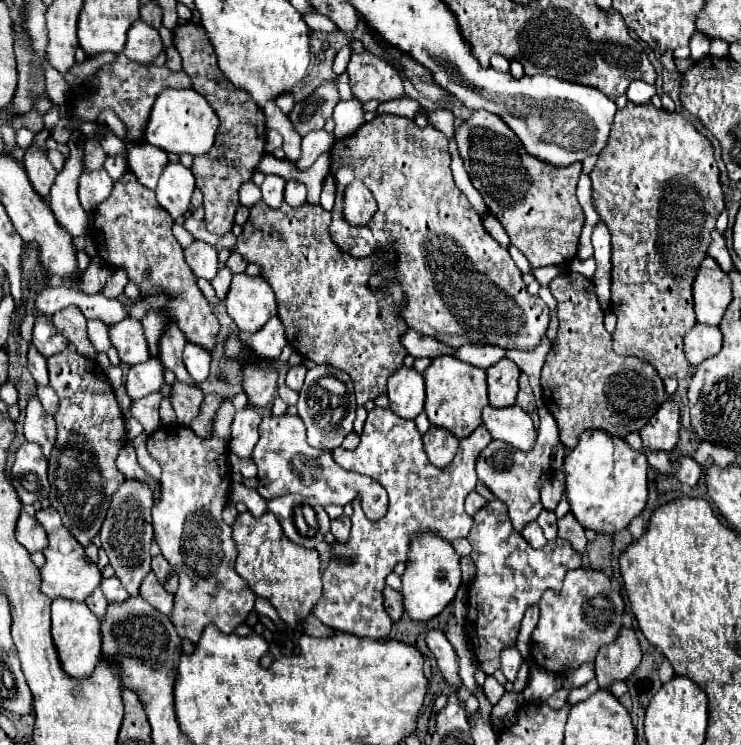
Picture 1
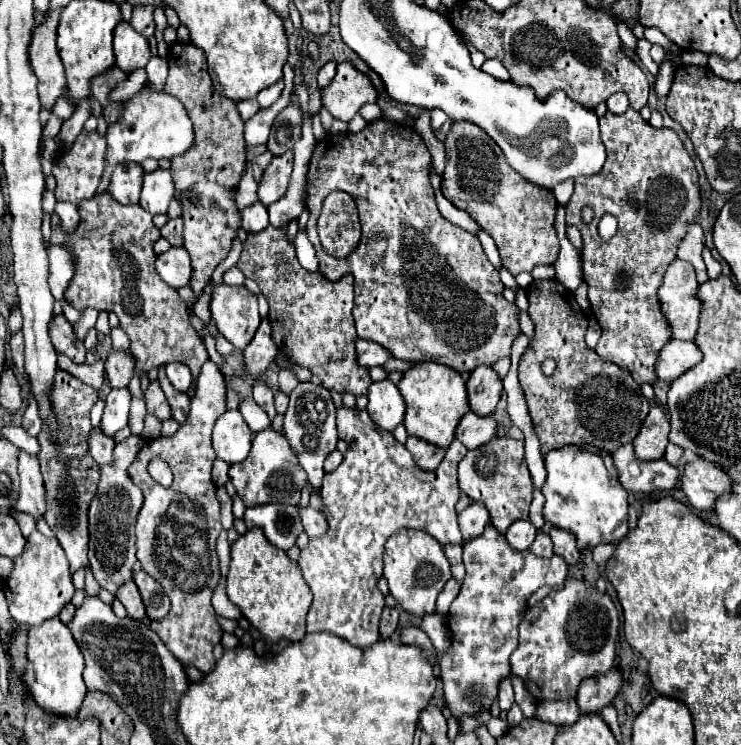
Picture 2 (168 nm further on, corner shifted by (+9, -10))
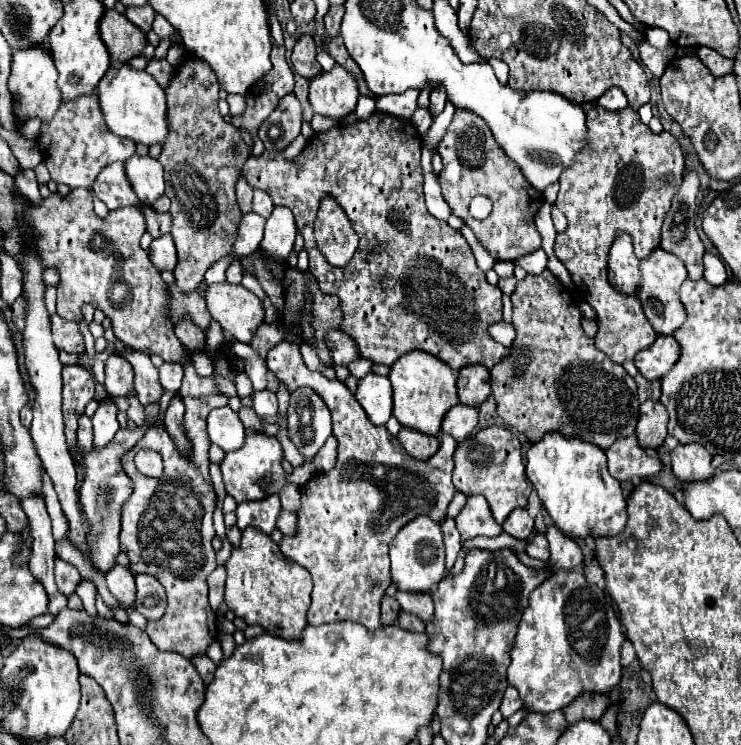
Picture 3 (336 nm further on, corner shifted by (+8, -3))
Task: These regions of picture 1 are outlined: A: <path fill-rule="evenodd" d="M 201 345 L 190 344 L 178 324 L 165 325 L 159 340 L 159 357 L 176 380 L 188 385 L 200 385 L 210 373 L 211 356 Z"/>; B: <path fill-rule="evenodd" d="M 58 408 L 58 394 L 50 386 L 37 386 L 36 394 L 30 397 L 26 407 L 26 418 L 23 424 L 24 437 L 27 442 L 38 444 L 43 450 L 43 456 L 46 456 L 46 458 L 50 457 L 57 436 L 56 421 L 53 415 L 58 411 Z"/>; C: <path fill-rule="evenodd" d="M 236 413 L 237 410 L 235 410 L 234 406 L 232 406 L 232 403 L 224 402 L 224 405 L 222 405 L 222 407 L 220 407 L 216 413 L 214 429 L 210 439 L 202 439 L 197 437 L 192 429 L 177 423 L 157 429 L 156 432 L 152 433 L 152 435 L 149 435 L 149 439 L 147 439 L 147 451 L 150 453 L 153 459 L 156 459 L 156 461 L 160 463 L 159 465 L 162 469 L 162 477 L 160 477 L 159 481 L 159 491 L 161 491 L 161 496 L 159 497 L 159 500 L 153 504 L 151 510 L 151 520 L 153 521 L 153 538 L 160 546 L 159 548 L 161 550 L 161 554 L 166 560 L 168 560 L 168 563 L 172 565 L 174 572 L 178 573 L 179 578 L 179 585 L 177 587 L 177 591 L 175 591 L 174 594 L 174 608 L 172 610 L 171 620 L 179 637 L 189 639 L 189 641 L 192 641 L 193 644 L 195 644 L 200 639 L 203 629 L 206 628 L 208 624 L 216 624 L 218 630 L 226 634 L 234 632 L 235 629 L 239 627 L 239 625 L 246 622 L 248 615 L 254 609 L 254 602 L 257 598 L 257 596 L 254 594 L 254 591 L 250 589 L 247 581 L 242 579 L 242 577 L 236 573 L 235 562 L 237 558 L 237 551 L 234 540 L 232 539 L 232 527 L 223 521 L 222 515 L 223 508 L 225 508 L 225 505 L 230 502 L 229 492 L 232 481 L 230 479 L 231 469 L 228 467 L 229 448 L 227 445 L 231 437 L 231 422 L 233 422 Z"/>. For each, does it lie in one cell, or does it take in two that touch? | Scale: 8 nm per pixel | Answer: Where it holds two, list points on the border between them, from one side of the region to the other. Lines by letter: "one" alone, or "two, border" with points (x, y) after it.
A: two, border (187, 342), (182, 350), (182, 361), (194, 383)
B: two, border (36, 393), (42, 407), (52, 416)
C: one

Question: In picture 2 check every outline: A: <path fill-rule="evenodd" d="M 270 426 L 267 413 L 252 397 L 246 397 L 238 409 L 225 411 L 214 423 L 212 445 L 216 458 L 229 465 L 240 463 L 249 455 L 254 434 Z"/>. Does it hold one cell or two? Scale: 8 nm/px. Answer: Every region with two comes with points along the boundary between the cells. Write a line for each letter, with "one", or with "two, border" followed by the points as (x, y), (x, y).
A: two, border (239, 409), (242, 419), (253, 434)

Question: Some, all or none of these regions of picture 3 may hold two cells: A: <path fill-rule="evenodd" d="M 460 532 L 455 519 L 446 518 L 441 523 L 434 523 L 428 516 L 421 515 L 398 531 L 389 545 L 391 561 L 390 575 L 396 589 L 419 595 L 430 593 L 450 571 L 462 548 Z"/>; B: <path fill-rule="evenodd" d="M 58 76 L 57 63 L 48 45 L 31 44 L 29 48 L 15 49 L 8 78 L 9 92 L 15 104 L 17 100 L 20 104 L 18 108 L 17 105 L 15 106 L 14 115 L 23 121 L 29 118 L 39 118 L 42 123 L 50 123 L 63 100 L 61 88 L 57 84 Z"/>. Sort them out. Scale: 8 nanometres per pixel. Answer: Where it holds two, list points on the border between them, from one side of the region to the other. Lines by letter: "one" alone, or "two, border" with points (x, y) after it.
A: two, border (440, 523), (445, 567), (447, 569)
B: one

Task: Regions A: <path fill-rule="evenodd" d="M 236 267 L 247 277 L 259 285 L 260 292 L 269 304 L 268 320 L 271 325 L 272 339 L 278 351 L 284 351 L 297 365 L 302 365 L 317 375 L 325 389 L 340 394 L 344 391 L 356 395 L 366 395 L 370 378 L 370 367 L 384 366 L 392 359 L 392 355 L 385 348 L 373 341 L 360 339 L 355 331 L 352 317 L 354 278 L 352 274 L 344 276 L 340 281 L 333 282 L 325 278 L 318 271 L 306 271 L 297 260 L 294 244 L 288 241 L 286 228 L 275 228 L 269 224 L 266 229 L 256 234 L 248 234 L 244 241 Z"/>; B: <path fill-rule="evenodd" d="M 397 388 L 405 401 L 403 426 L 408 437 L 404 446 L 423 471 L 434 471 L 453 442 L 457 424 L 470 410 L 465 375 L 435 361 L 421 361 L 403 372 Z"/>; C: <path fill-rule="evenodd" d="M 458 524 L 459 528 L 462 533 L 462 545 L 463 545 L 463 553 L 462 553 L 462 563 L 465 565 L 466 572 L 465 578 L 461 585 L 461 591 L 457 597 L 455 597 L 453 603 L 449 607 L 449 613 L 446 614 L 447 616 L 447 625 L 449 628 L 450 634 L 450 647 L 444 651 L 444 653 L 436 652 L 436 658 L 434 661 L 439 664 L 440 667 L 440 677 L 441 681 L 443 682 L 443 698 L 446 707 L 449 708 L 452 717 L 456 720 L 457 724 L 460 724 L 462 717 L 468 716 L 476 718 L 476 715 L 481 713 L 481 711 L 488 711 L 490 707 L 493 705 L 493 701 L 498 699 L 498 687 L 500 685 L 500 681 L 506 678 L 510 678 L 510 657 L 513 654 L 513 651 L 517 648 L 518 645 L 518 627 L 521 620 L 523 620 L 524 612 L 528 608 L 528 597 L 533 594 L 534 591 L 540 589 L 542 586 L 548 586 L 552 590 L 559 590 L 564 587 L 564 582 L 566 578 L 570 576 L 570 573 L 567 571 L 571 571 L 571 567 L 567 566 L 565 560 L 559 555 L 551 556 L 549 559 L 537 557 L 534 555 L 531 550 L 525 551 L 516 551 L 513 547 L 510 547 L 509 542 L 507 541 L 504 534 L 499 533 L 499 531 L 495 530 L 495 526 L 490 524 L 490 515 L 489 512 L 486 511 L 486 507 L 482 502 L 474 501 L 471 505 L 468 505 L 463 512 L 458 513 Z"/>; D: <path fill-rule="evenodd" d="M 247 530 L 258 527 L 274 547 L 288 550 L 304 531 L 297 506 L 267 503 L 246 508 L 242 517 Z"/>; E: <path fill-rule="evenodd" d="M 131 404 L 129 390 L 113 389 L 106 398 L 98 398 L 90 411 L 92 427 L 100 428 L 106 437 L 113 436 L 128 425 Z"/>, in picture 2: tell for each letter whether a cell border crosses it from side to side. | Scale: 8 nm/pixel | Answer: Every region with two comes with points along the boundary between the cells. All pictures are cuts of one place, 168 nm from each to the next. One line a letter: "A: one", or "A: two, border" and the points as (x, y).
A: two, border (358, 338), (354, 342), (355, 359), (361, 365), (368, 368)
B: two, border (408, 436), (417, 436), (446, 449)
C: two, border (489, 523), (478, 536), (462, 542)
D: one
E: two, border (104, 398), (104, 406), (100, 416), (100, 427)

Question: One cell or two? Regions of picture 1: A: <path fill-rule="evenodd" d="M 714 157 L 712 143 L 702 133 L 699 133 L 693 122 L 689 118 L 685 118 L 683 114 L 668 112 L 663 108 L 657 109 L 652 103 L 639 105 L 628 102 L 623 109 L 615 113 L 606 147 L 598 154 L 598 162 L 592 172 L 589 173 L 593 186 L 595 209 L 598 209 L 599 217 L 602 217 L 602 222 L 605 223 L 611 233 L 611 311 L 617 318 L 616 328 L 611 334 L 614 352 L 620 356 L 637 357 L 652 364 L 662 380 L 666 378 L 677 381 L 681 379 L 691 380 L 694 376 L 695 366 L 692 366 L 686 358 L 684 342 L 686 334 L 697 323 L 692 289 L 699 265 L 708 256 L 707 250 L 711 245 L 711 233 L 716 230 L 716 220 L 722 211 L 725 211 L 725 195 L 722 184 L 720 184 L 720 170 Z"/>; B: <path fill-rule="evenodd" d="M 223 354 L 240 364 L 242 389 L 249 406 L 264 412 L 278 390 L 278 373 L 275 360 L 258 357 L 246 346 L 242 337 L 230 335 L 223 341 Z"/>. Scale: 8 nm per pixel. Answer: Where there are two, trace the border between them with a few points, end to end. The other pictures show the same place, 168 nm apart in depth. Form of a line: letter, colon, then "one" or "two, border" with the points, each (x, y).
A: one
B: one

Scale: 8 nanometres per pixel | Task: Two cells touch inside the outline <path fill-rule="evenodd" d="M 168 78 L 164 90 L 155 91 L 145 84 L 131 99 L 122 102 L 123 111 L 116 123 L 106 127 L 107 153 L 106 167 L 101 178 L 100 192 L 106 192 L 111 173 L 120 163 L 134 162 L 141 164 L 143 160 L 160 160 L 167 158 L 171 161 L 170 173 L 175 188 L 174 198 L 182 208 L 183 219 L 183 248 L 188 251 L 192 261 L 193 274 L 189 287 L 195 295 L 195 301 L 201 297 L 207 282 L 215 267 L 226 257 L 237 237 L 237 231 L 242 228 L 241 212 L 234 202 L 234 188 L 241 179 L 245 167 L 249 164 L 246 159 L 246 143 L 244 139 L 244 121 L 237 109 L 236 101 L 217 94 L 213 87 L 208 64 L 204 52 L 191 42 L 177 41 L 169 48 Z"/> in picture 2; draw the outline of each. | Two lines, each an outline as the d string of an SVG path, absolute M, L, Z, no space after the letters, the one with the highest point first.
M177 41L169 48L168 78L164 85L164 91L173 98L179 99L189 119L193 122L194 140L183 155L173 157L170 173L175 188L174 198L182 208L183 219L183 248L188 251L192 261L193 274L189 280L189 287L195 295L195 301L201 297L206 289L207 282L215 267L226 257L233 245L233 239L237 237L237 231L242 228L241 212L234 202L234 188L241 179L245 167L249 164L246 159L246 143L244 139L244 121L242 121L237 109L236 101L217 94L213 87L211 76L208 72L208 64L204 52L191 42L180 43Z
M145 84L131 99L122 102L123 111L116 123L106 127L107 153L106 167L101 178L100 192L106 192L111 173L120 163L134 162L141 164L143 160L171 160L175 156L183 155L193 146L193 122L189 119L185 107L179 99L173 98L164 90L155 91Z

